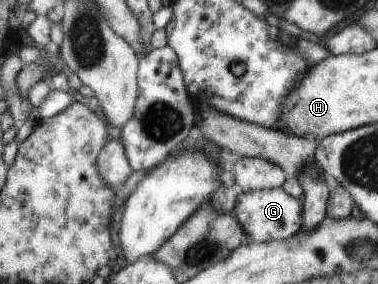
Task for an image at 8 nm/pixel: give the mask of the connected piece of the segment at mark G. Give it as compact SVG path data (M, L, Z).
M281 188L253 189L237 195L232 213L247 233L247 242L279 241L294 235L301 227L302 203Z

